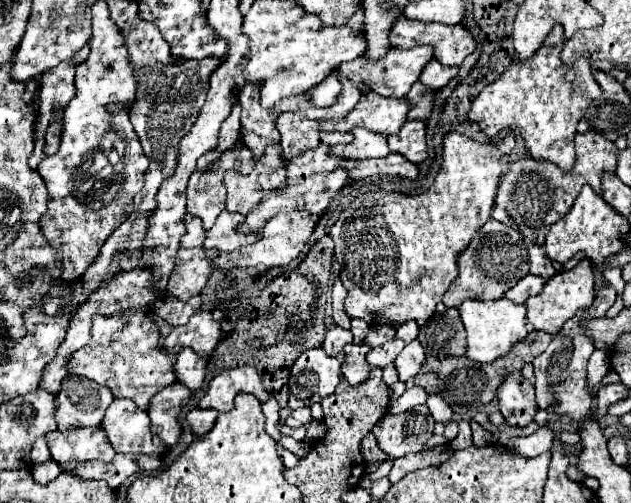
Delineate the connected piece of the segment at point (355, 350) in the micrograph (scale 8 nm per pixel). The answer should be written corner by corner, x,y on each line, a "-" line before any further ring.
351,343
347,347
343,347
345,353
345,361
341,365
341,373
345,375
345,379
349,383
361,383
367,379
371,367
365,361
365,353
371,351
371,347
367,343

